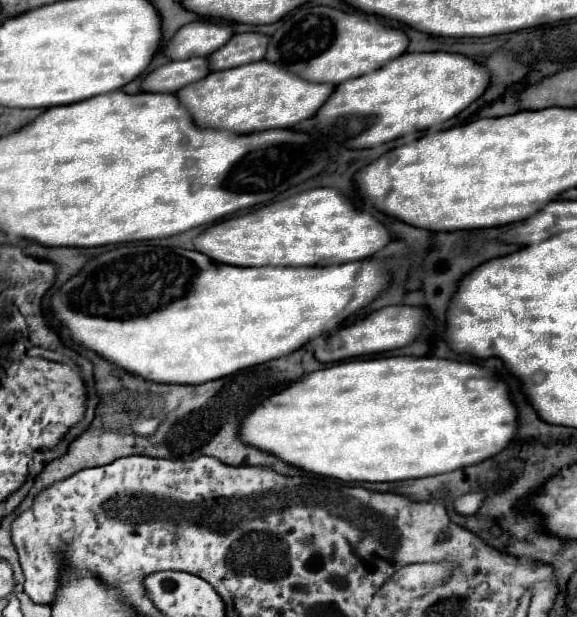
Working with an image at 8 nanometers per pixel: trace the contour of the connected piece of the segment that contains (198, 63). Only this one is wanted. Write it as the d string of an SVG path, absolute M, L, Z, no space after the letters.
M202 57L186 61L170 61L154 71L150 71L142 81L142 91L146 93L176 93L178 89L200 81L210 73L208 61Z

